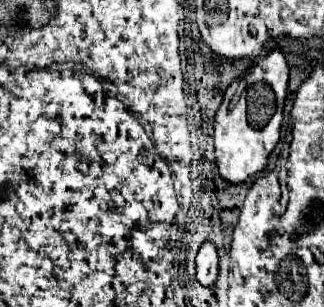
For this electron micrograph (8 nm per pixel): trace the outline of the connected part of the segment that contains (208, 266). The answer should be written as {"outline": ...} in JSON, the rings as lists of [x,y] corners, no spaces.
{"outline":[[[205,242],[197,254],[197,280],[203,286],[211,288],[217,282],[217,272],[219,272],[217,250],[211,242]]]}

